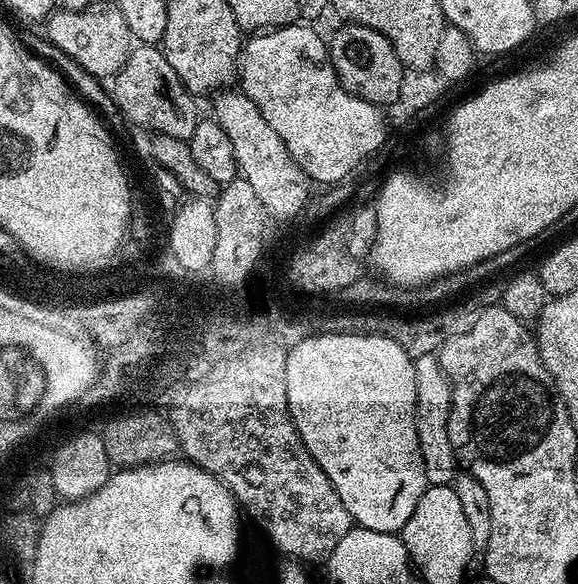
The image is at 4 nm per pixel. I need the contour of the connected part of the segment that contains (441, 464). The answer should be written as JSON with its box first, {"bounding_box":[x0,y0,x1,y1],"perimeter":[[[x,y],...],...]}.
{"bounding_box":[415,355,457,485],"perimeter":[[[422,355],[415,362],[415,426],[419,436],[419,450],[425,463],[428,485],[451,485],[457,476],[457,462],[453,443],[449,443],[449,415],[453,391],[438,356]]]}

